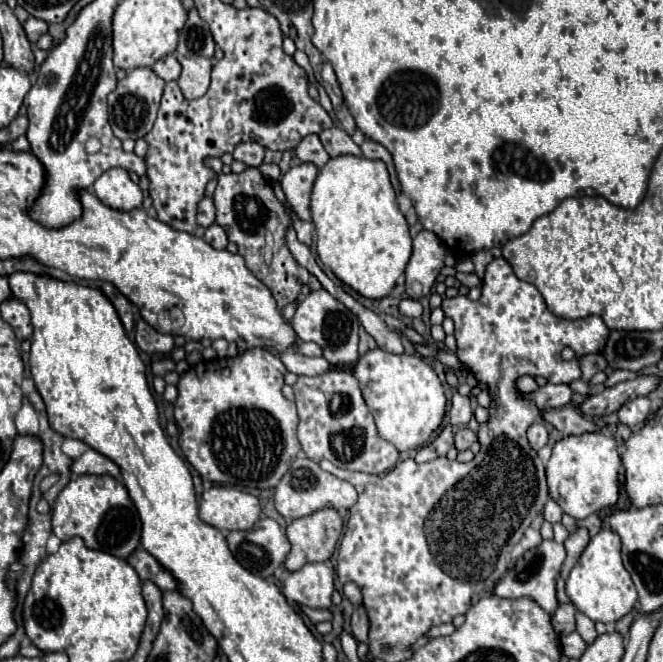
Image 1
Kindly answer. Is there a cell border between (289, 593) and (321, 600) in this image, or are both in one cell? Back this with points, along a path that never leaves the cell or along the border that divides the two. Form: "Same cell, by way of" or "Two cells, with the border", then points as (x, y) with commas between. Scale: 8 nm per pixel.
Same cell, by way of (322, 603)

